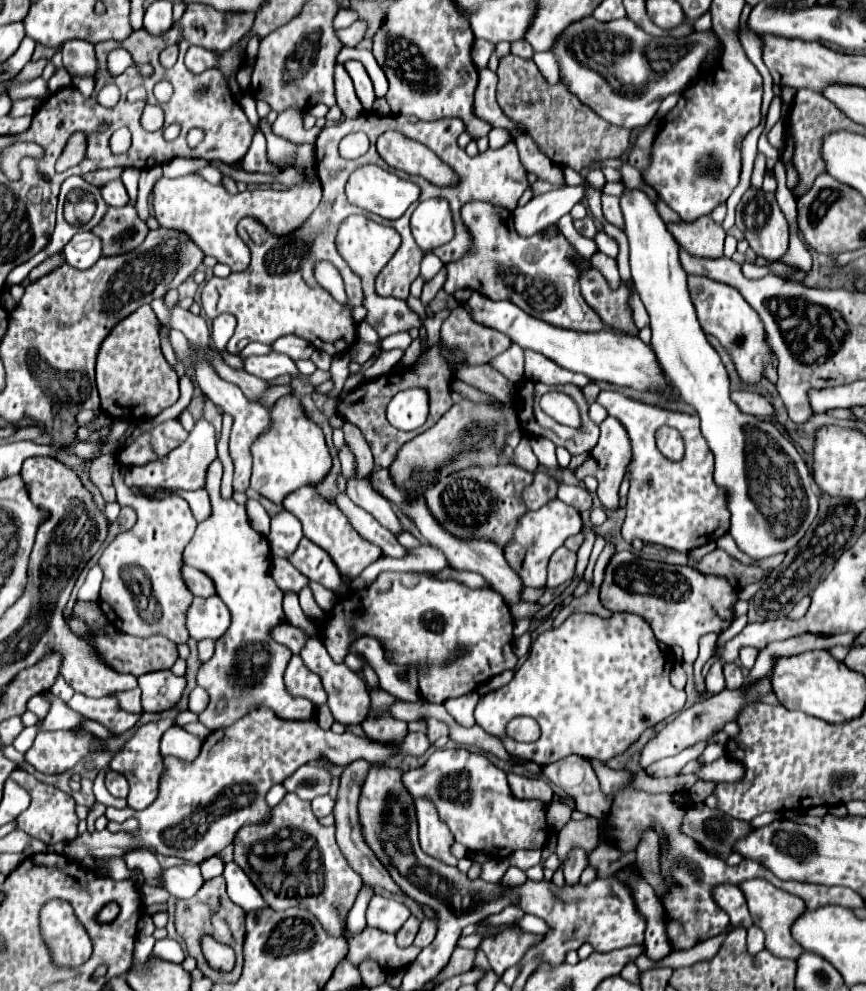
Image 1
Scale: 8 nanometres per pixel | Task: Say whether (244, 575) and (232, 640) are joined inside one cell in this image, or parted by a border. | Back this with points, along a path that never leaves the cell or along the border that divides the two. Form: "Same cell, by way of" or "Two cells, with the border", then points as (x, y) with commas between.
Same cell, by way of (244, 609)

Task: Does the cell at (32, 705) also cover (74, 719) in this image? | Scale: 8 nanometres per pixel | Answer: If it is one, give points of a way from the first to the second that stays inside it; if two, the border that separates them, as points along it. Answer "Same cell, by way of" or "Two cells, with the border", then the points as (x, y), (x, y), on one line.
Two cells, with the border (40, 721), (42, 721), (46, 717), (50, 710), (50, 702), (48, 702), (48, 699), (43, 694)

